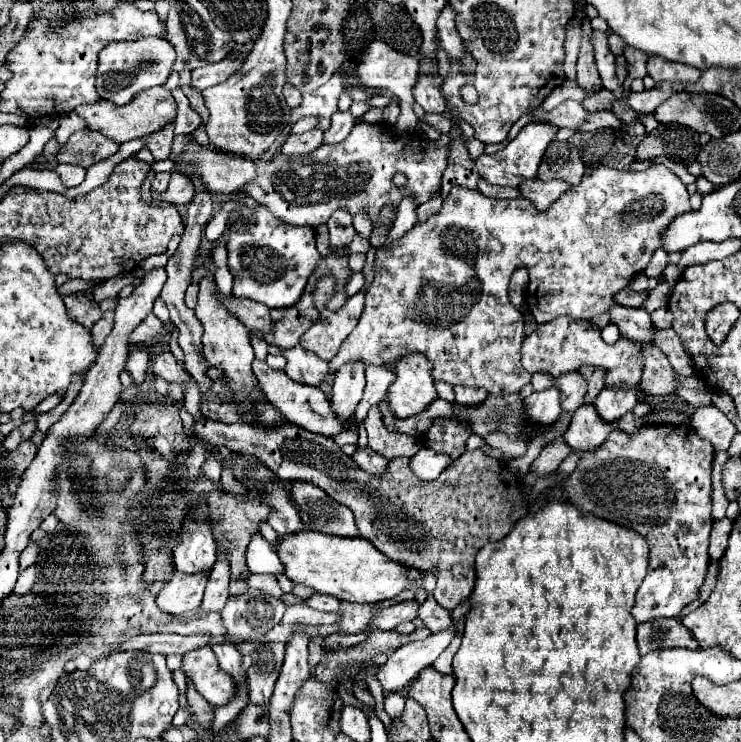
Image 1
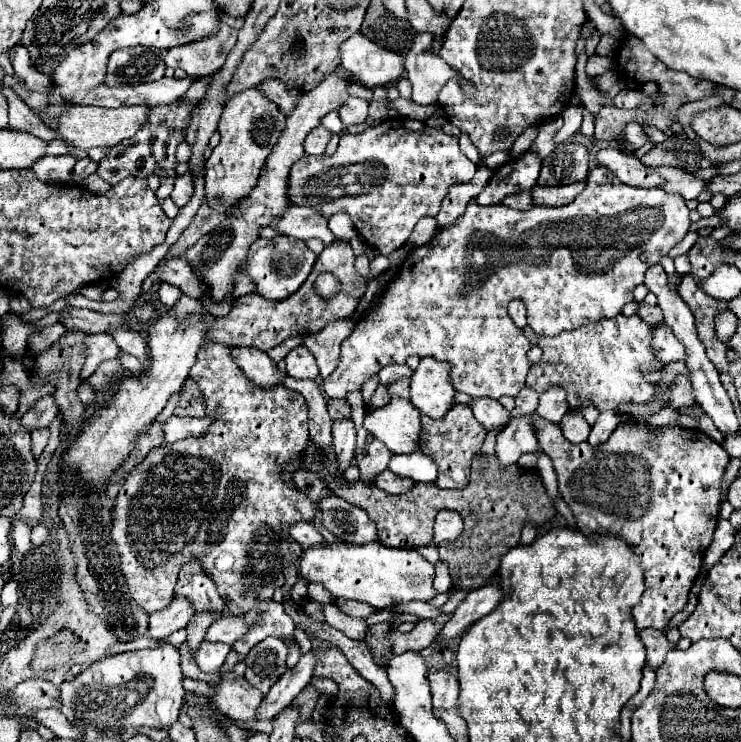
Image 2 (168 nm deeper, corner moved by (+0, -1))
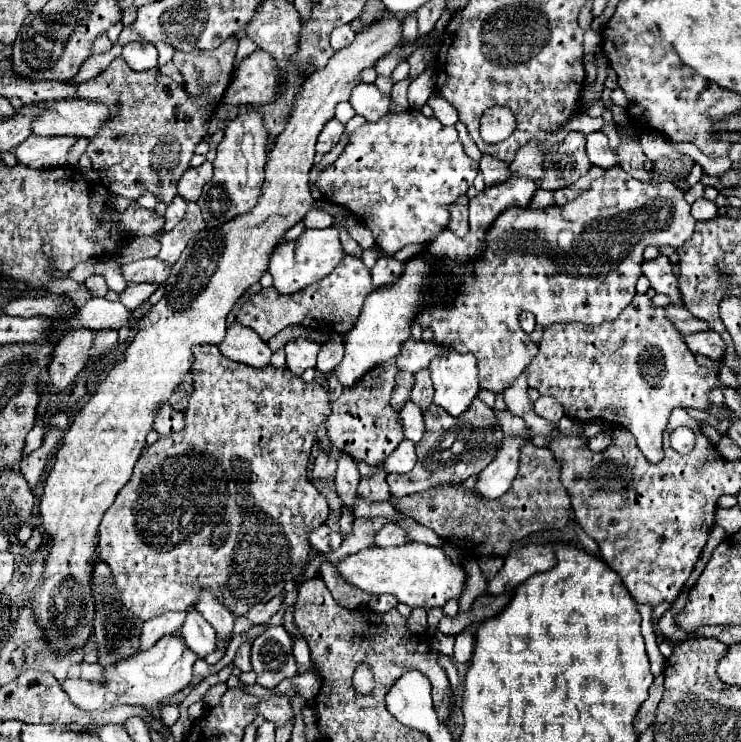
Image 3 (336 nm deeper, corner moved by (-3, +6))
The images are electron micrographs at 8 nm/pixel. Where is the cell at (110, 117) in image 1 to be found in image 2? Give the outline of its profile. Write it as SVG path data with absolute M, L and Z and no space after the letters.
M132 105L120 109L106 109L106 107L72 107L58 119L58 127L54 129L56 135L78 149L92 149L92 147L114 147L120 139L132 137L138 127L144 123L148 115L146 105Z

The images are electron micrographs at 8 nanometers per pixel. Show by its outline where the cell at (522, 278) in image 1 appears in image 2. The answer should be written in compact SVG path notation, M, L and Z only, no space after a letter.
M512 301L512 321L516 323L518 329L526 327L526 309L520 301Z

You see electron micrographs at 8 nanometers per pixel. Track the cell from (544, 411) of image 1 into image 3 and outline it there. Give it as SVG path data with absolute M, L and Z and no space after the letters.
M505 436L499 452L495 454L495 460L479 474L475 490L481 496L499 498L509 490L519 466L519 448L525 442L527 438L523 436Z

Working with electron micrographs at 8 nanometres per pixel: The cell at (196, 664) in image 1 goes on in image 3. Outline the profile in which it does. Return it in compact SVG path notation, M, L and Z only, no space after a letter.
M273 694L267 700L259 698L259 704L255 706L255 710L257 710L257 714L261 714L265 720L273 722L275 726L283 726L295 718L295 714L289 706L289 700L283 694Z

